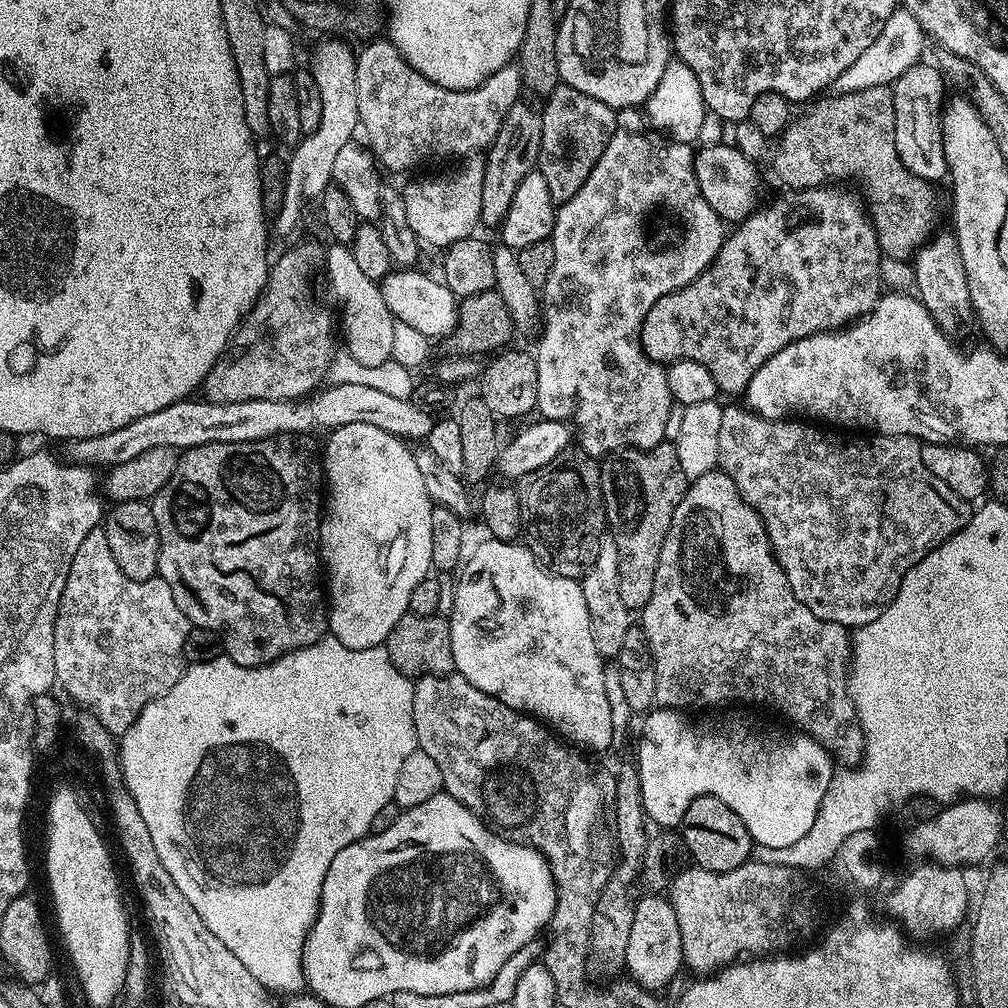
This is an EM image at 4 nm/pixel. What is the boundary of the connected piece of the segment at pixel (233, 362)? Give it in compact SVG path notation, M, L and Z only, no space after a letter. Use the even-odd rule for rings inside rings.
M292 248L275 257L268 270L268 281L247 316L240 321L232 343L206 374L202 385L206 399L215 404L251 400L299 400L314 392L328 375L332 364L332 316L316 301L308 283L316 268L316 256L308 248Z

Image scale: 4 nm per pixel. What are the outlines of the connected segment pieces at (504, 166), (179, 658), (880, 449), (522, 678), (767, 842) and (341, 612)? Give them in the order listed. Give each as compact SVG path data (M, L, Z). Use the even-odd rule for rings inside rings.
M517 102L506 110L506 118L498 130L498 134L486 149L484 156L484 173L482 174L482 210L480 224L499 226L506 218L506 210L514 200L514 190L518 182L526 178L537 167L540 158L540 139L542 138L542 122L540 112L532 109L525 102Z
M97 530L86 534L82 538L82 546L78 546L76 553L71 556L70 563L66 568L66 575L62 580L62 587L58 592L56 602L56 621L54 622L54 670L56 671L56 684L64 687L74 699L78 700L87 711L106 726L106 730L111 732L113 737L119 738L124 735L130 726L138 718L138 714L163 692L168 692L178 682L178 678L184 673L186 661L184 659L184 647L186 646L186 634L188 633L190 622L182 610L178 610L178 602L174 602L174 594L170 594L170 586L161 580L159 575L151 576L149 580L131 580L122 574L118 562L114 562L114 554L110 554L110 542L106 542L106 534L102 530Z
M725 407L722 414L722 424L718 429L717 458L716 464L719 471L725 472L727 476L738 486L738 494L748 505L750 505L762 518L764 529L768 535L768 541L772 543L772 552L776 561L782 566L786 578L790 582L790 590L794 590L794 598L806 606L819 620L840 624L849 630L855 630L874 622L886 610L886 606L898 594L902 586L902 578L926 554L930 554L938 546L952 536L958 534L968 520L973 519L969 501L958 498L946 482L934 478L930 470L926 470L926 462L922 462L921 441L915 436L881 436L879 434L860 434L857 440L843 440L832 432L823 432L823 427L813 426L808 422L801 422L796 418L786 420L766 420L757 416L755 412L748 411L747 407L740 408Z
M485 539L485 544L480 544L472 552L472 557L463 561L455 581L453 594L453 610L448 620L450 626L450 646L454 654L454 669L459 675L470 682L482 694L494 697L498 702L510 706L516 712L523 712L547 726L557 737L563 738L569 745L579 746L581 749L593 748L600 752L603 748L612 748L612 726L610 722L610 709L606 703L605 687L603 685L603 670L605 661L598 650L594 650L594 634L590 634L590 610L586 610L586 598L582 594L580 580L571 580L555 576L544 568L532 556L532 551L523 543L509 542L506 540Z
M656 706L643 717L643 720L645 720L644 725L640 728L640 750L637 752L636 757L634 757L634 763L640 773L640 789L642 790L645 817L655 827L657 824L660 828L673 827L672 829L675 829L679 825L681 818L686 814L690 802L694 802L694 798L713 796L714 798L718 798L718 802L726 802L726 806L730 806L730 810L734 810L734 814L738 814L738 818L742 818L746 830L750 830L753 841L759 847L761 844L764 850L771 850L794 846L794 842L798 842L798 838L802 838L802 834L806 834L806 830L810 830L810 826L814 826L814 818L822 806L822 800L826 798L826 790L832 781L834 761L828 755L827 750L821 747L812 736L807 736L805 732L799 730L788 730L792 732L748 732L747 726L739 724L736 720L724 720L717 728L703 728L700 724L691 724L684 716L687 715L683 711Z
M350 422L350 426L331 429L328 445L324 448L324 464L322 476L326 481L326 518L320 521L320 543L318 556L326 573L326 611L328 613L327 631L342 646L350 650L366 650L379 648L387 641L390 630L409 611L410 594L420 582L430 576L433 571L431 562L431 512L432 499L426 494L426 486L422 483L422 474L412 457L413 449L405 441L394 434L386 434L386 430L378 430L378 426L366 426L366 422Z

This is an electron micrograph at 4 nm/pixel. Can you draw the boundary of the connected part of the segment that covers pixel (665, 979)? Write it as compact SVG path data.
M648 894L652 896L640 896L636 901L634 910L634 923L630 926L630 942L626 942L626 954L624 955L623 967L628 968L627 975L641 984L643 988L657 990L664 988L676 975L680 968L685 967L684 955L682 954L682 934L678 930L678 918L672 909L671 899L658 896L660 894Z

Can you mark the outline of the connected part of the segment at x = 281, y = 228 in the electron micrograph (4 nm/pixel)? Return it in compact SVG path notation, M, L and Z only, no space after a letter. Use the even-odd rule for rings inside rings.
M324 38L316 48L316 57L312 60L310 71L314 82L318 82L318 94L322 96L322 122L318 130L305 135L300 143L291 149L292 157L286 160L286 194L282 206L274 214L270 228L273 233L288 236L296 228L300 215L304 212L308 200L315 201L332 184L332 171L337 154L342 146L353 143L355 132L358 132L360 111L358 102L358 63L352 53L353 45L344 38Z

